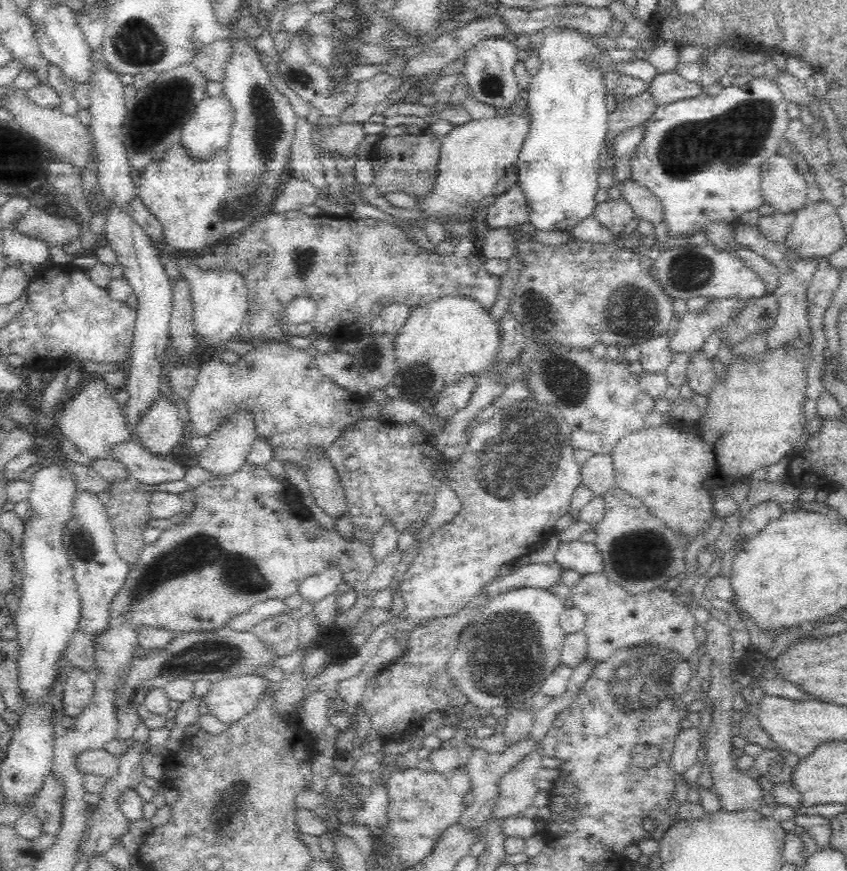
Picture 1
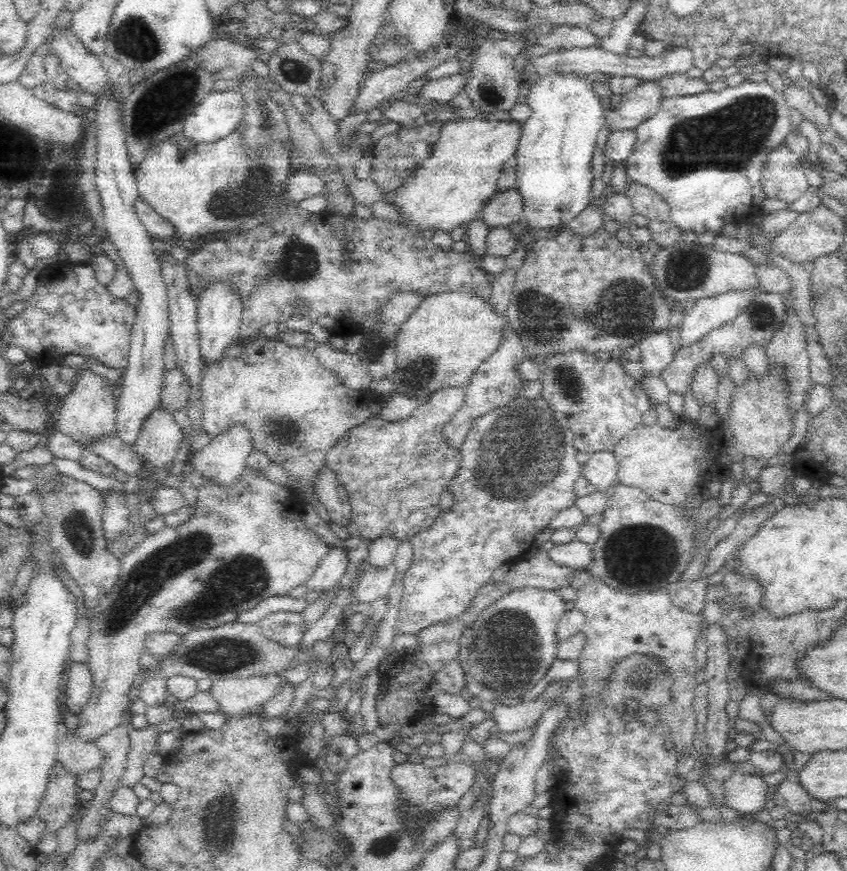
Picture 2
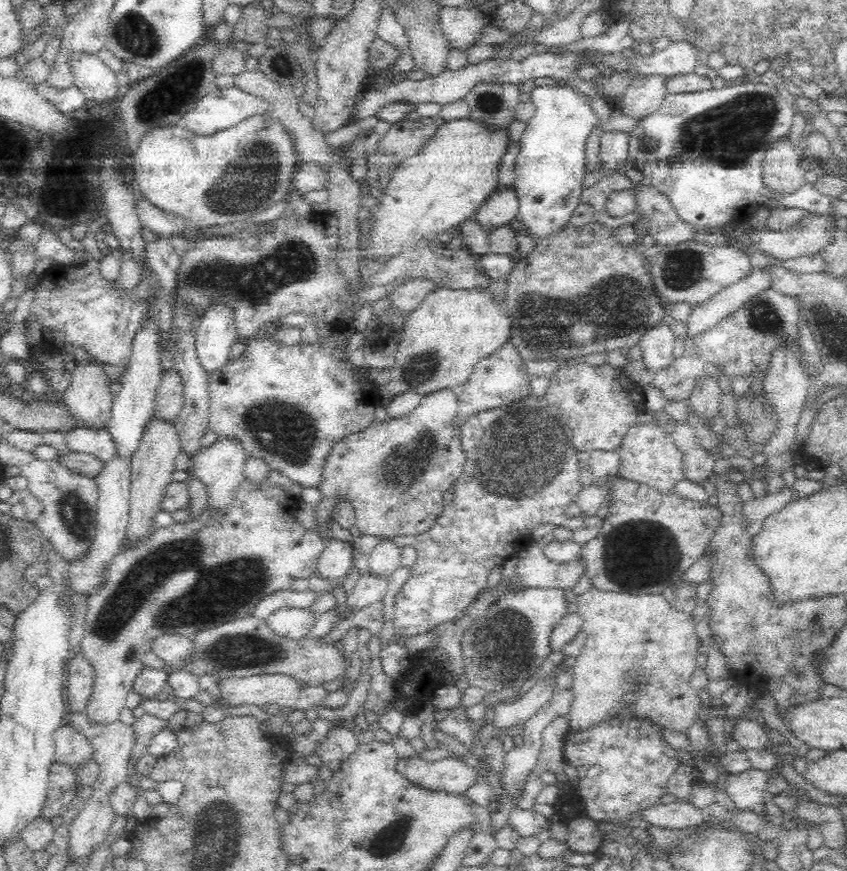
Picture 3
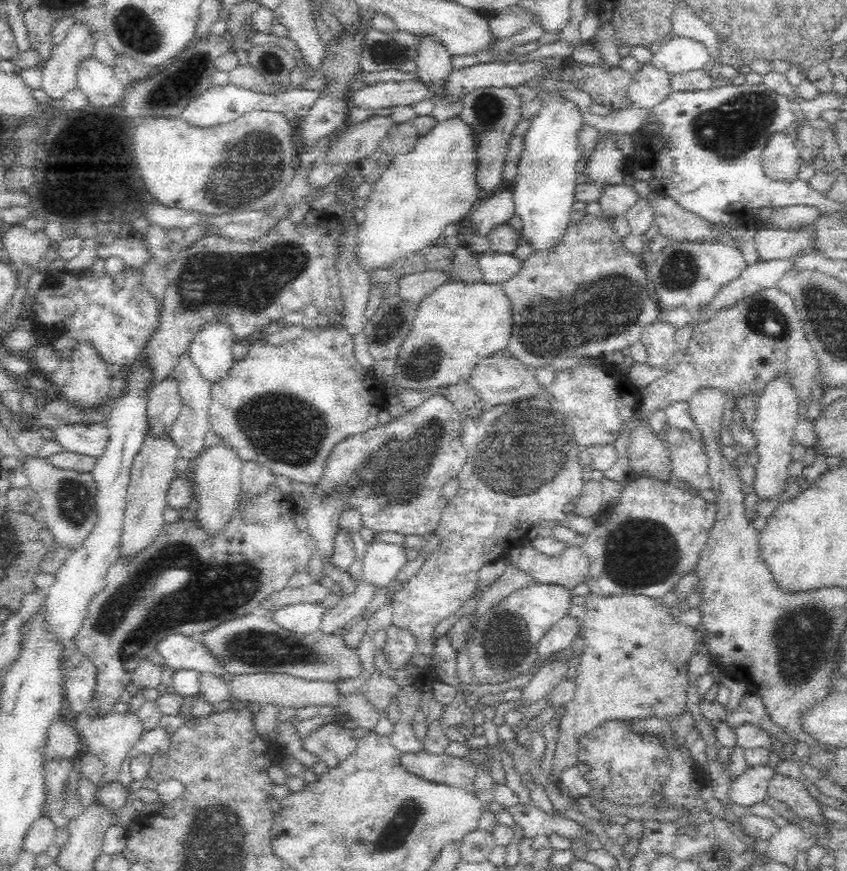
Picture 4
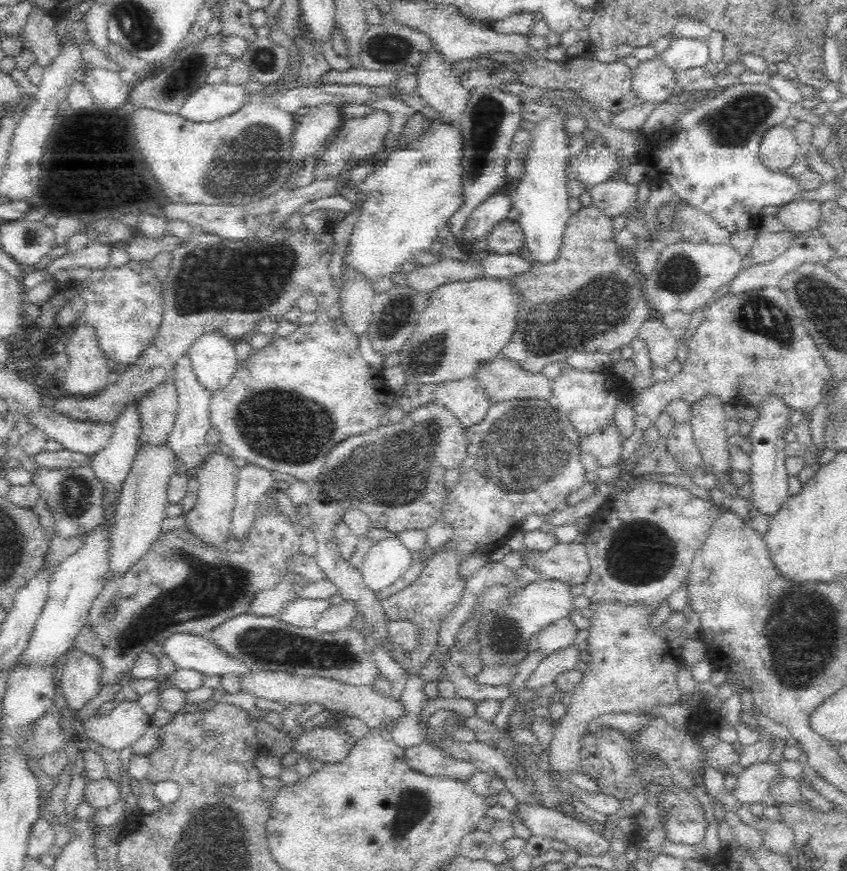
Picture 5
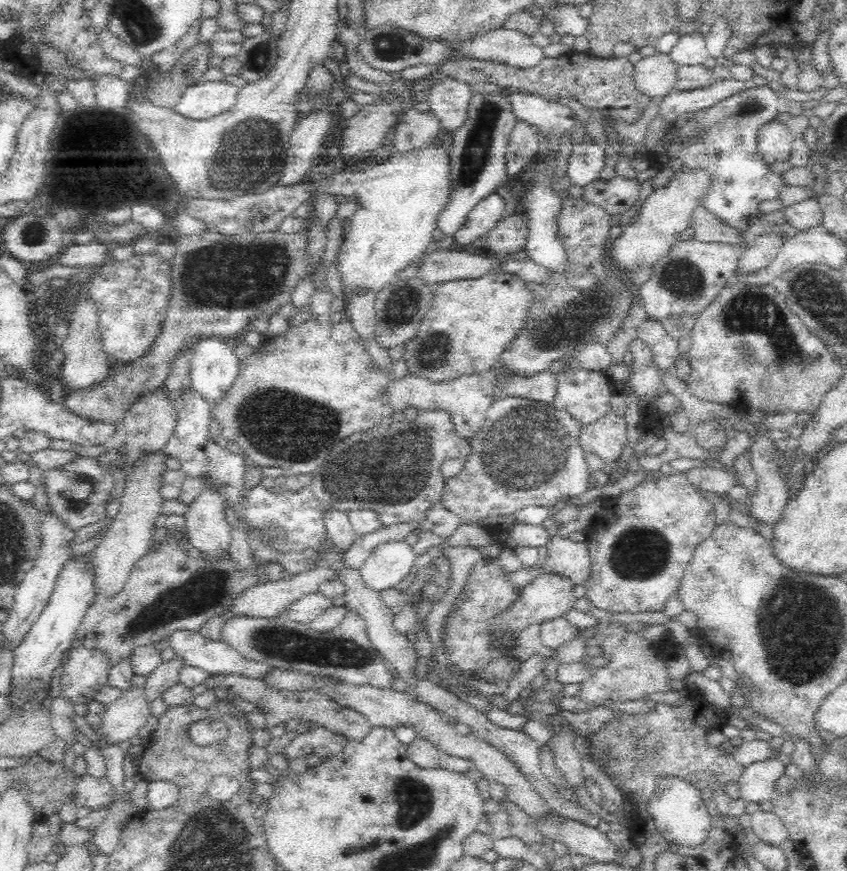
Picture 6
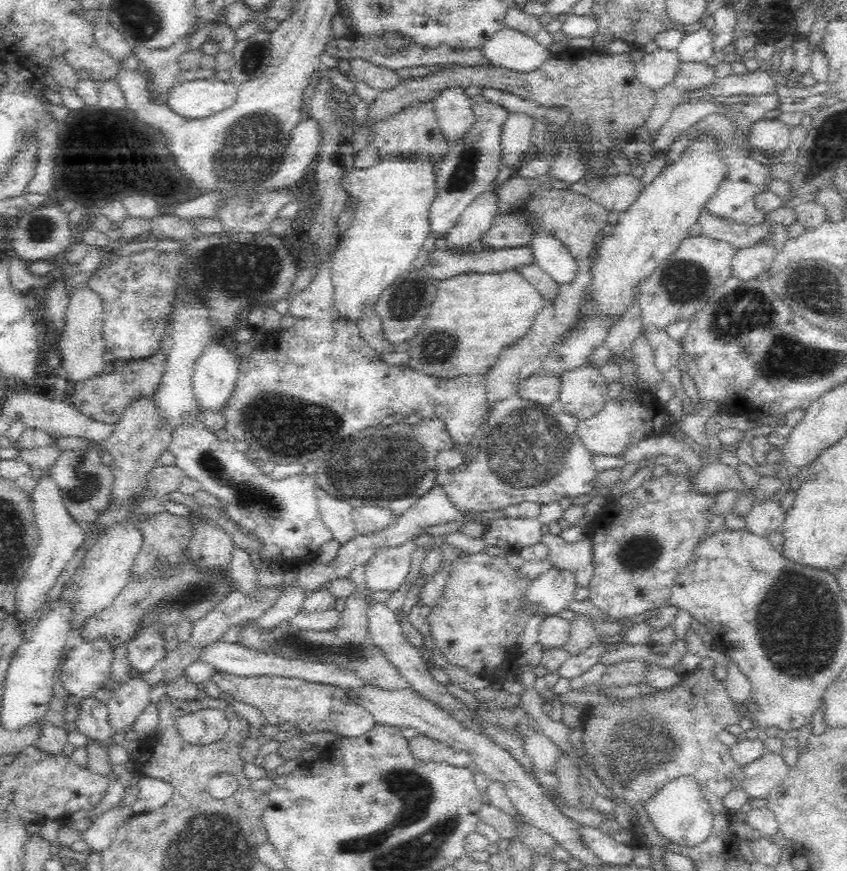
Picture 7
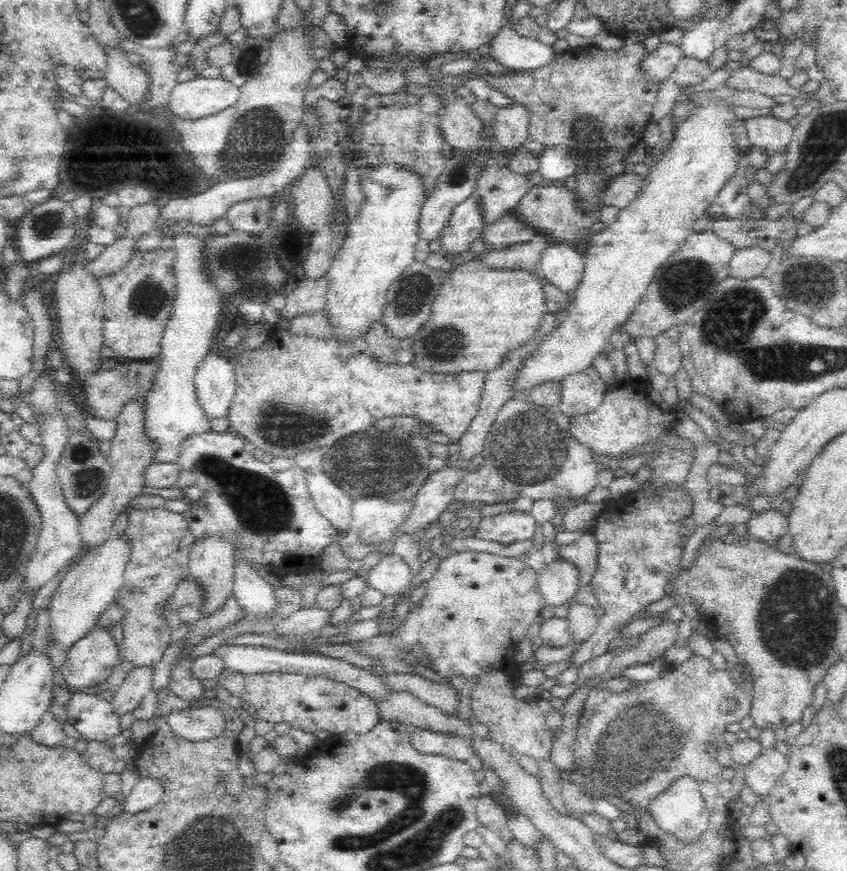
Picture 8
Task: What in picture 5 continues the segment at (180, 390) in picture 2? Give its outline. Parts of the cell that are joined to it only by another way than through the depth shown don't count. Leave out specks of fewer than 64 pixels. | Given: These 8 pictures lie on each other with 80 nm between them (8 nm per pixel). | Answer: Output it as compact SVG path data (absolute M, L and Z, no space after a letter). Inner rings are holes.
M164 382L151 390L135 406L139 418L138 448L165 444L177 417L177 388L174 382Z

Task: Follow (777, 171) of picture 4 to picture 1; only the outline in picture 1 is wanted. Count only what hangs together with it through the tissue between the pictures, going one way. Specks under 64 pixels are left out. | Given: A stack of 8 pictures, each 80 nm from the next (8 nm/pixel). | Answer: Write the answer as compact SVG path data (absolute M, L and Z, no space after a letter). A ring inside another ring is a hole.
M774 154L762 169L761 193L766 204L774 207L774 212L794 212L808 201L806 190L810 187L795 158Z

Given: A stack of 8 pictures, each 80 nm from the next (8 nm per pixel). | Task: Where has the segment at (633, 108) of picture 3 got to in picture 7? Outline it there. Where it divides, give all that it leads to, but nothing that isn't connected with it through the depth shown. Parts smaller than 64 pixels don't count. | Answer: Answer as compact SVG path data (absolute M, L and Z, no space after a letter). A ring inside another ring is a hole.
M658 48L652 54L641 53L637 58L637 78L653 92L674 82L681 61L676 49Z

